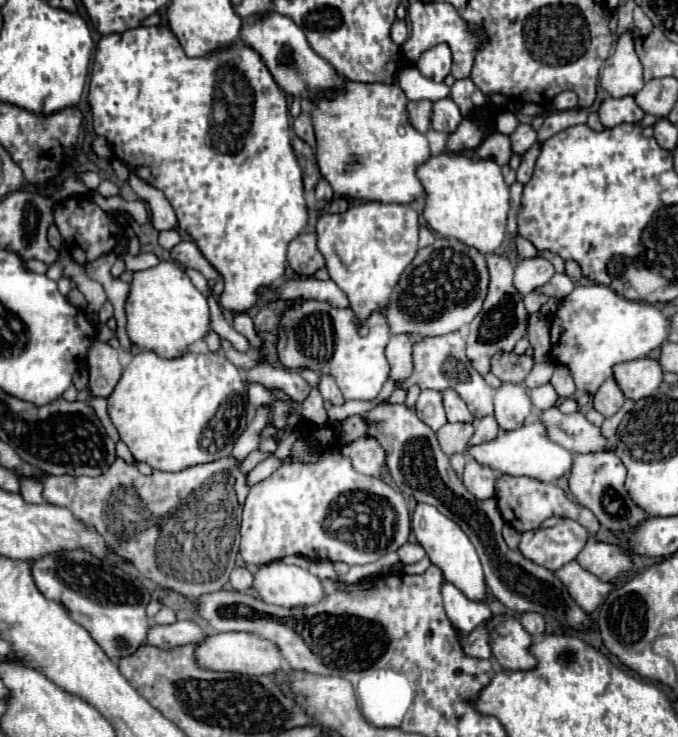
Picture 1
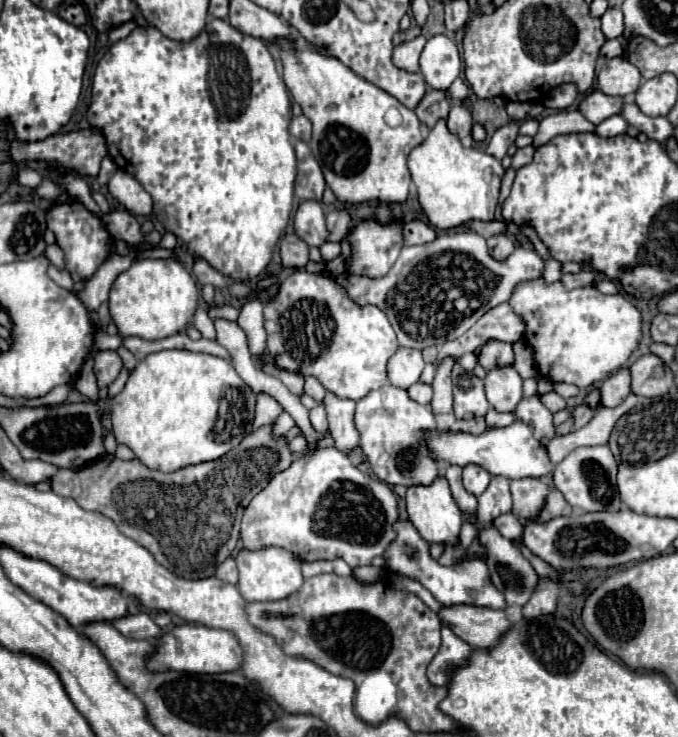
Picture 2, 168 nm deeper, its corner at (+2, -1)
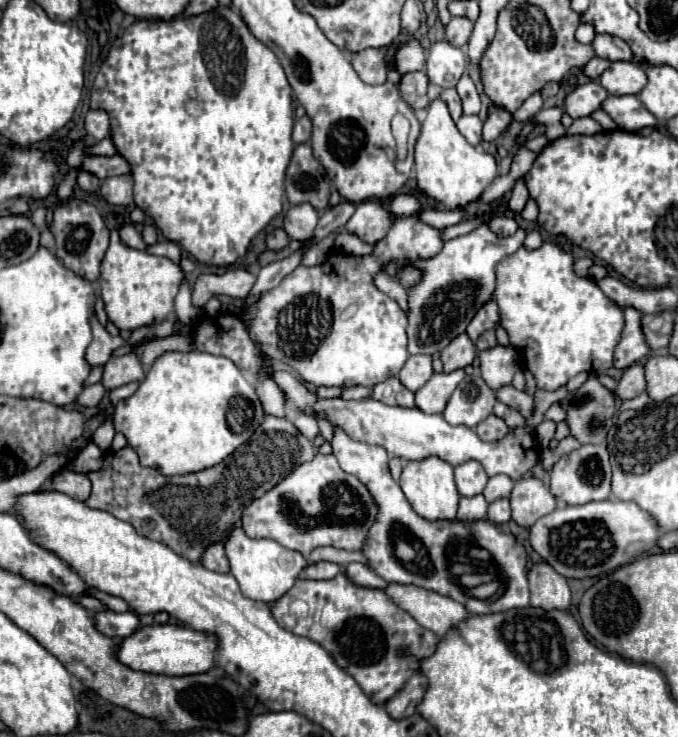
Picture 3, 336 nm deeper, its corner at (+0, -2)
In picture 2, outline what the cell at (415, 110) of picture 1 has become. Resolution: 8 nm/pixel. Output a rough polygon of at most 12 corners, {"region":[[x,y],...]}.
{"region":[[429,89],[415,115],[427,129],[447,119],[451,101],[445,91]]}

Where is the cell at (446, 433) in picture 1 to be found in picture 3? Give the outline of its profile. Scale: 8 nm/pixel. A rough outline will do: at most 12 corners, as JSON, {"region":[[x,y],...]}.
{"region":[[491,414],[475,428],[481,440],[493,442],[509,432],[501,418]]}

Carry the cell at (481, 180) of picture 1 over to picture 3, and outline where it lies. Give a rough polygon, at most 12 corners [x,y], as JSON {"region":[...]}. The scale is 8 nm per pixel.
{"region":[[435,98],[415,144],[421,192],[457,210],[499,172]]}

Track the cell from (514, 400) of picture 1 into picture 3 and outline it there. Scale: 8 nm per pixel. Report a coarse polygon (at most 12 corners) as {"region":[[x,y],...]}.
{"region":[[507,346],[479,352],[481,378],[495,390],[519,368]]}

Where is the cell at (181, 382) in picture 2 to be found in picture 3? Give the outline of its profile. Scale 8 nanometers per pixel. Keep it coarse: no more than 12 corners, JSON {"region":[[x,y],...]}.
{"region":[[165,352],[117,404],[143,466],[223,462],[263,418],[229,358]]}

